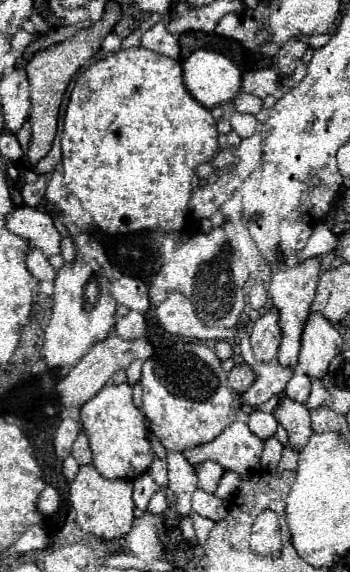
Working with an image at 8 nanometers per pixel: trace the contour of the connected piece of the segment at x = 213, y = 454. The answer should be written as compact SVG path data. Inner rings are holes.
M236 420L212 442L190 448L184 452L184 456L188 458L188 462L192 462L192 466L214 460L226 470L246 474L248 470L260 466L260 452L262 440L254 436L244 422Z

